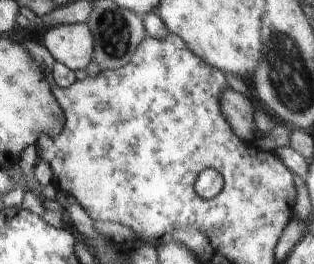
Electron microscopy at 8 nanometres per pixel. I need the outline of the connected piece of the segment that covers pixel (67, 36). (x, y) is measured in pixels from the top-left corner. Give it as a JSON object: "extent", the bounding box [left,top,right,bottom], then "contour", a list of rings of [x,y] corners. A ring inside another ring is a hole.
{"extent":[43,23,95,71],"contour":[[[86,23],[51,25],[44,34],[43,45],[49,50],[55,61],[60,61],[73,71],[77,71],[77,69],[85,70],[87,65],[95,58],[95,37]]]}

